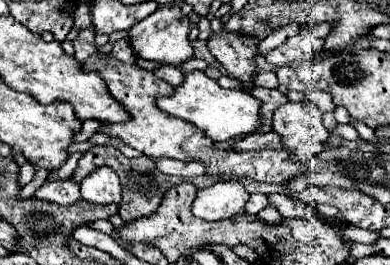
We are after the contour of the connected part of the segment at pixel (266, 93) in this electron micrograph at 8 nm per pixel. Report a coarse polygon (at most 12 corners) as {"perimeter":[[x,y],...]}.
{"perimeter":[[254,87],[251,95],[261,101],[260,132],[272,129],[274,109],[287,103],[278,89]]}

